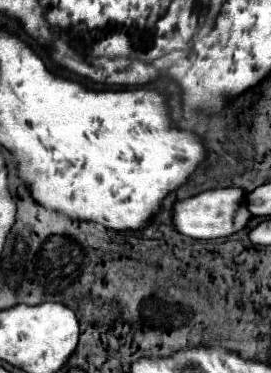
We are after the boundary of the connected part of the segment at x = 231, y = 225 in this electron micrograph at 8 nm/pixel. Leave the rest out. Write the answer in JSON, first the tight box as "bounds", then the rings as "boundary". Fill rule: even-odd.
{"bounds":[174,187,252,239],"boundary":[[[228,187],[228,189],[210,189],[196,197],[190,197],[186,201],[178,201],[174,205],[174,225],[180,233],[192,237],[192,239],[224,239],[238,231],[242,231],[248,221],[252,219],[252,213],[246,205],[246,191]]]}

